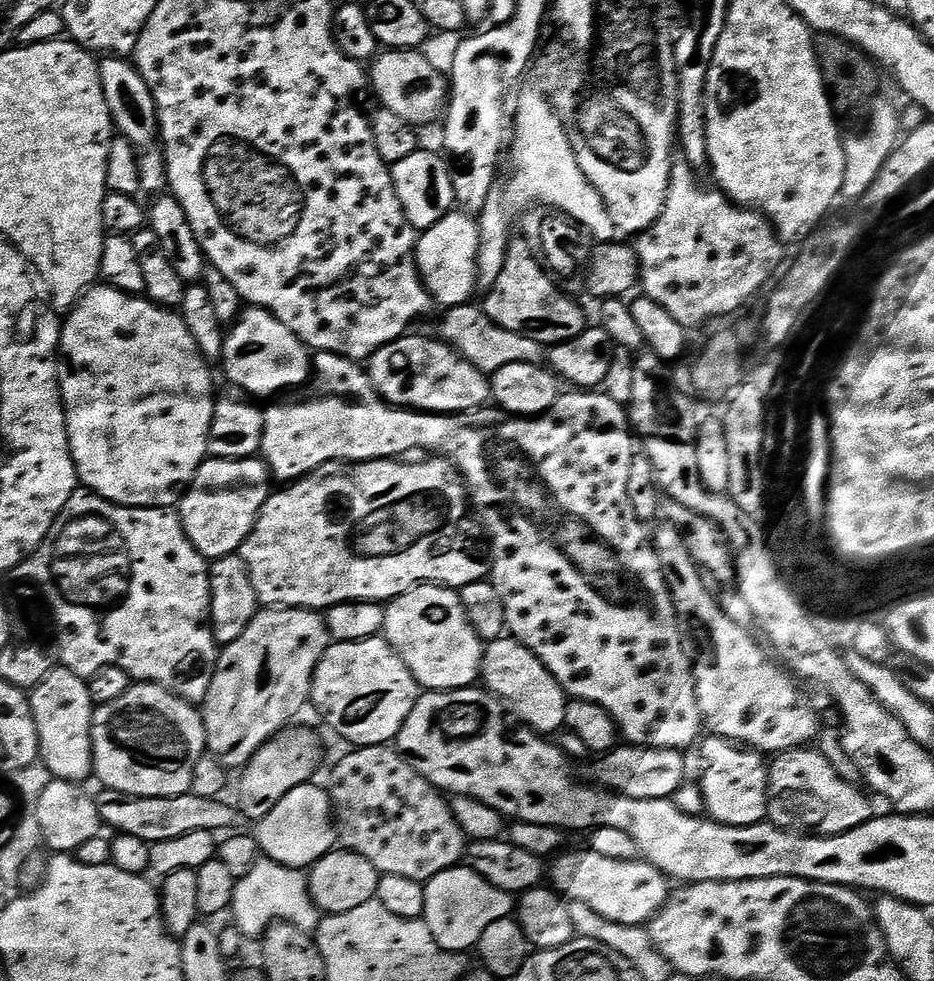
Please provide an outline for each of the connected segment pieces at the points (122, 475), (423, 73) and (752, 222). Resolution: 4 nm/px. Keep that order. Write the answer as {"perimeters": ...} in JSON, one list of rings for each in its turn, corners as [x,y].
{"perimeters":[[[[93,286],[81,296],[80,301],[77,302],[75,308],[67,313],[66,319],[63,321],[60,330],[60,350],[58,353],[58,375],[60,377],[60,397],[64,400],[64,417],[66,418],[66,426],[68,427],[68,445],[72,451],[72,461],[76,467],[77,481],[90,492],[96,492],[104,500],[108,500],[111,504],[120,504],[124,508],[166,508],[171,509],[173,505],[179,501],[182,492],[187,489],[188,485],[192,483],[194,474],[200,465],[204,463],[208,456],[208,435],[210,434],[210,426],[214,418],[214,410],[216,409],[217,397],[212,396],[212,372],[209,361],[204,359],[202,350],[198,350],[198,342],[194,342],[194,334],[190,334],[190,330],[186,326],[183,315],[179,311],[170,308],[161,308],[159,304],[153,304],[151,300],[145,298],[140,294],[129,294],[118,290],[117,288],[110,288],[107,286]]],[[[384,50],[370,64],[370,88],[383,107],[394,110],[398,118],[406,118],[413,126],[428,124],[445,111],[449,81],[423,56],[420,50]]],[[[687,166],[681,169],[681,172],[680,169],[673,171],[666,206],[658,222],[640,233],[634,247],[640,259],[643,295],[669,311],[674,322],[681,324],[685,330],[693,330],[715,316],[728,316],[738,311],[777,271],[776,276],[782,268],[780,263],[784,260],[786,244],[776,235],[775,228],[766,216],[751,208],[733,204],[715,187],[703,188],[696,181],[699,180],[697,173]]]]}

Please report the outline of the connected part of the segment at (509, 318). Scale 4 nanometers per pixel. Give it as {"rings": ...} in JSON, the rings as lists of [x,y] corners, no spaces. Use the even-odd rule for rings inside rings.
{"rings":[[[513,238],[508,243],[508,257],[502,275],[483,297],[482,307],[484,313],[498,326],[551,346],[578,338],[578,334],[585,330],[584,312],[572,300],[575,299],[563,287],[558,286],[533,258],[528,241]]]}

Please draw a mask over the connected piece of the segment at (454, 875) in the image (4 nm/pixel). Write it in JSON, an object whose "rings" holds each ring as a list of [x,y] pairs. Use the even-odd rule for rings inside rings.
{"rings":[[[457,866],[430,878],[424,884],[426,906],[422,919],[430,926],[430,934],[434,934],[434,942],[447,952],[468,954],[480,943],[482,934],[494,922],[507,920],[514,912],[513,893],[502,890],[486,878],[482,878],[474,869]]]}

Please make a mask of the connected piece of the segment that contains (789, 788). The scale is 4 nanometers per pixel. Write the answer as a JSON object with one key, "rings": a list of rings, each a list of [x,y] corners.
{"rings":[[[812,746],[779,753],[770,764],[768,790],[771,795],[768,798],[767,819],[777,828],[793,832],[837,836],[862,826],[874,815],[872,804],[868,801],[869,793],[842,778],[823,753]]]}

